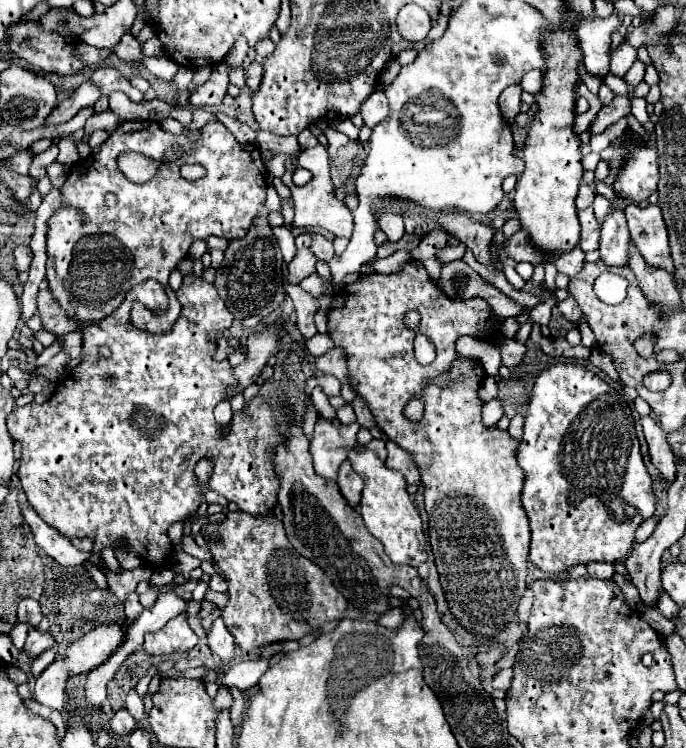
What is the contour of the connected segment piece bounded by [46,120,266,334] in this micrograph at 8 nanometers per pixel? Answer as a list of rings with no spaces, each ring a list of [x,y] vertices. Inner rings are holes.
[[[134,120],[120,124],[110,138],[102,144],[102,150],[98,154],[90,154],[84,160],[78,160],[64,186],[60,188],[64,196],[64,206],[48,220],[48,264],[46,264],[46,280],[48,288],[52,292],[52,298],[60,304],[60,308],[68,308],[70,318],[78,322],[100,322],[106,316],[110,316],[122,302],[126,292],[148,280],[158,280],[166,294],[168,294],[168,314],[154,316],[146,308],[132,310],[132,324],[144,332],[150,334],[168,334],[172,330],[176,318],[180,316],[180,302],[176,298],[176,292],[168,286],[168,276],[172,270],[178,268],[182,260],[188,258],[190,246],[208,236],[220,236],[226,240],[244,238],[250,230],[258,210],[266,202],[266,168],[264,160],[260,156],[260,150],[250,144],[240,144],[232,132],[220,124],[220,122],[208,122],[202,128],[202,136],[196,142],[188,142],[184,136],[172,136],[160,128],[158,122],[146,122],[146,120]],[[178,144],[182,152],[176,160],[166,162],[164,152]],[[122,150],[134,150],[140,154],[146,154],[160,162],[160,168],[156,176],[144,184],[132,184],[124,178],[124,174],[116,168],[116,156]],[[180,164],[202,164],[208,172],[198,180],[184,180],[180,176]],[[114,192],[118,196],[118,204],[114,208],[108,208],[104,204],[104,194]],[[76,206],[84,210],[84,216],[80,218],[76,214]]]

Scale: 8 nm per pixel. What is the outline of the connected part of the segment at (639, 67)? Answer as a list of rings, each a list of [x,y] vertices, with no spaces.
[[[636,60],[636,62],[632,64],[632,68],[626,72],[624,80],[626,80],[630,86],[636,86],[636,84],[644,78],[644,70],[646,70],[646,66],[644,66],[640,60]]]

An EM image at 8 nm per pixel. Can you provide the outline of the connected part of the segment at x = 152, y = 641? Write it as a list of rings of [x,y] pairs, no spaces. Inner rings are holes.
[[[180,614],[172,618],[162,630],[148,634],[144,638],[144,650],[150,656],[172,656],[172,654],[186,654],[198,644],[198,636],[186,622],[186,616]]]

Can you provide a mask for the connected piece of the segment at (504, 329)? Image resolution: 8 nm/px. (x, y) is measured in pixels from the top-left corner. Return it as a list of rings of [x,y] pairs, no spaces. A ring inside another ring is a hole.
[[[514,316],[502,320],[502,324],[500,324],[500,334],[502,334],[502,336],[506,336],[506,338],[514,338],[516,330],[518,330],[518,322],[516,322]]]

